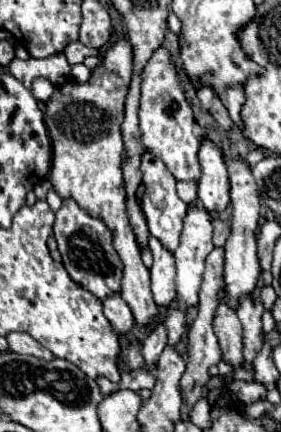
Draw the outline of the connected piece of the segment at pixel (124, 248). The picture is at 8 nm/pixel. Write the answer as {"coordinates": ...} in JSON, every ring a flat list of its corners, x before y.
{"coordinates":[[121,39,117,41,103,57,101,65,93,71,91,79,87,83,65,83,63,87,55,87,55,93,45,109,45,123,53,141,53,163,51,163,51,175,49,181,53,189,59,193,59,197,71,197,75,199,89,215,99,217,105,221,105,225,115,233,115,249,121,255,125,269,123,269,123,281,121,281,121,299,129,305,135,323,141,327,149,327,159,313,153,297,151,297,151,281,149,281,149,269,141,261,139,247,135,243,133,229,127,221,125,213,125,185,123,185,123,137,121,137,121,121,123,121,123,101,129,89,131,81,131,45,129,41]]}

